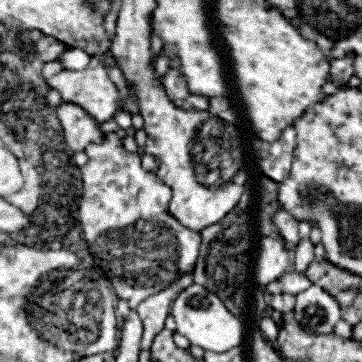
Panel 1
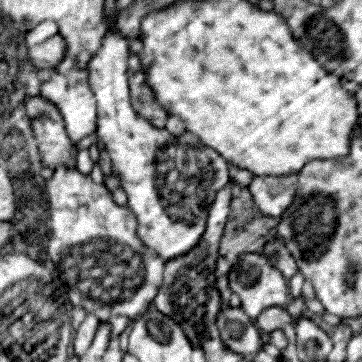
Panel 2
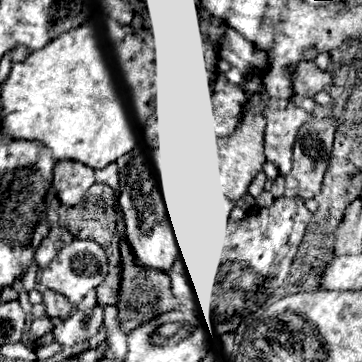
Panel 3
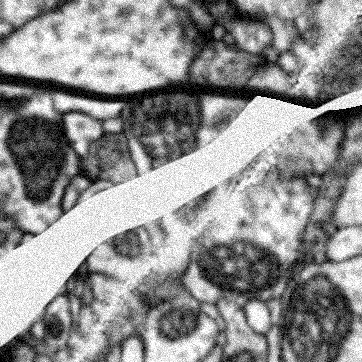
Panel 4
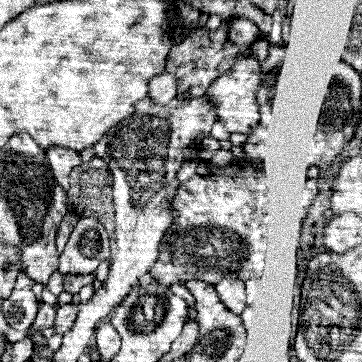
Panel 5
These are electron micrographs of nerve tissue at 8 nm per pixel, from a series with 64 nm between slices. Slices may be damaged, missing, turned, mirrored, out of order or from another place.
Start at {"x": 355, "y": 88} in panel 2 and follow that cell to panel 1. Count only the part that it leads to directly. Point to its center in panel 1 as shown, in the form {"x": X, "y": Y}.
{"x": 342, "y": 70}

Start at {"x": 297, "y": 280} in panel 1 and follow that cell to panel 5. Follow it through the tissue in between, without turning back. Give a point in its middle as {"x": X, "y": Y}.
{"x": 72, "y": 284}

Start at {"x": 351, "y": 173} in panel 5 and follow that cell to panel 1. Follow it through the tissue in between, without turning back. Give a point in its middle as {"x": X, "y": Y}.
{"x": 26, "y": 201}

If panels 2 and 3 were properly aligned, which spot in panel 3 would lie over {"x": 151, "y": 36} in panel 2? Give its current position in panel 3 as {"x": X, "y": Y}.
{"x": 215, "y": 56}

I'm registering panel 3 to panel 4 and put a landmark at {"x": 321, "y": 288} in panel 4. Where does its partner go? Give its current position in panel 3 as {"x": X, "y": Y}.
{"x": 288, "y": 324}

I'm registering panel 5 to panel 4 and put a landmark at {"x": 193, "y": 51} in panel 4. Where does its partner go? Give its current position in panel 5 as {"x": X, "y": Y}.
{"x": 179, "y": 41}

